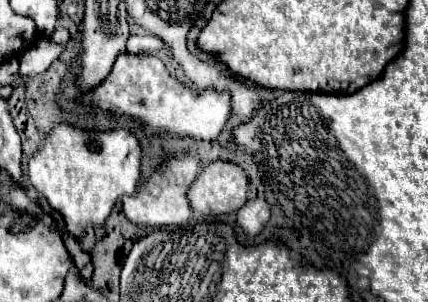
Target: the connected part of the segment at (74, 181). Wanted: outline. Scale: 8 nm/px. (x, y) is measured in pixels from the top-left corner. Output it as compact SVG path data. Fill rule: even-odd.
M55 124L47 132L47 136L39 142L37 152L29 158L29 182L37 192L41 192L47 198L49 206L63 216L67 230L75 236L81 236L89 224L93 228L101 228L113 204L119 198L135 194L135 186L141 178L139 162L141 162L141 146L129 128L89 132L73 124Z

